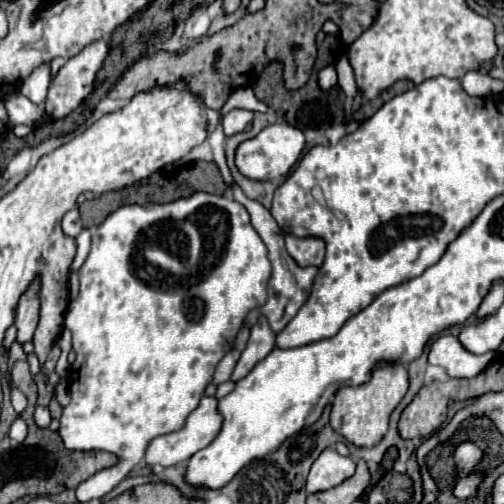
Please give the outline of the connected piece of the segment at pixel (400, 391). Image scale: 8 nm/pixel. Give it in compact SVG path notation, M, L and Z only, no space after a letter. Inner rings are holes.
M396 363L396 365L376 369L368 383L358 387L342 387L336 393L336 399L330 411L330 425L336 433L340 433L346 441L350 441L356 447L374 447L386 435L390 413L398 407L406 391L408 391L406 365Z

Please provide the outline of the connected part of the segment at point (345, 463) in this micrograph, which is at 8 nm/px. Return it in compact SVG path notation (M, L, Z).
M328 447L312 463L312 469L306 481L306 491L318 493L318 491L332 489L342 481L346 481L348 477L352 477L354 469L356 469L356 463L350 457L344 457L336 449Z

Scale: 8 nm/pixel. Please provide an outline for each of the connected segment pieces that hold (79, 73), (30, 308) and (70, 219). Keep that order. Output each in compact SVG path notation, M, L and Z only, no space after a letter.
M94 41L94 43L86 45L78 55L68 59L64 63L64 67L60 67L60 71L50 81L50 89L48 89L48 95L44 101L44 109L50 117L54 117L54 119L66 117L70 111L74 111L90 95L94 77L96 77L98 69L102 67L102 61L106 55L108 55L108 41Z
M34 279L26 293L22 293L18 307L16 307L16 327L18 327L18 341L32 341L32 335L38 327L38 313L40 313L40 279Z
M74 207L72 211L68 211L62 219L62 231L70 237L76 237L80 233L80 213L78 207Z

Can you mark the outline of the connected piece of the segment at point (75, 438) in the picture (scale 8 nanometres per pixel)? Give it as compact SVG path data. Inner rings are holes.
M192 193L190 197L182 197L170 203L148 203L148 205L124 205L110 213L102 225L96 227L92 235L92 249L84 265L80 267L80 293L70 303L68 315L66 315L66 327L72 331L72 349L76 351L76 361L70 365L70 405L64 407L60 417L60 437L64 441L66 449L98 449L98 451L110 451L120 457L120 463L108 469L102 469L100 473L92 475L90 479L82 481L76 489L76 499L80 503L88 503L92 499L100 499L106 493L110 493L130 471L132 467L144 457L150 441L154 437L172 433L182 429L186 423L186 417L198 407L198 401L204 395L206 385L212 381L214 369L220 363L220 359L226 355L228 349L232 349L232 343L236 339L236 333L240 331L244 317L248 311L262 307L266 303L266 289L272 275L272 267L268 261L268 251L258 233L254 231L250 223L250 215L246 213L244 205L236 203L230 195L212 195L212 193Z

